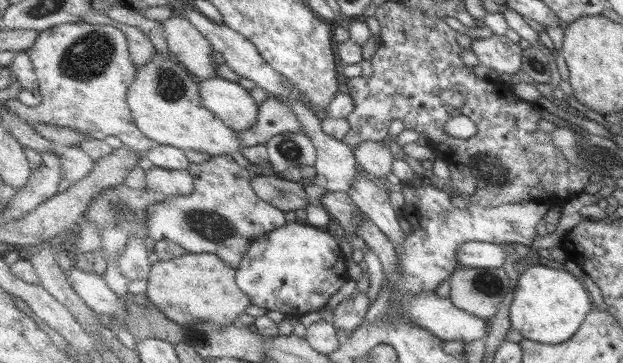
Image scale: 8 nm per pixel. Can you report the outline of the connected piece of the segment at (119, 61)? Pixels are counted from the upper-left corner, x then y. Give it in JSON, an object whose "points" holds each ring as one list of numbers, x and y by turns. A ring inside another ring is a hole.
{"points":[[83,20,62,24,41,32,36,45,27,52,35,63,39,90,44,99,35,108,17,104,16,114,23,120,32,125,44,122,69,127,90,139,106,140,110,135,114,135,119,137,124,145,140,152,142,156,147,155,157,145,141,130,141,127,138,127,129,104,129,91,138,77,138,68,130,55,130,41,118,25,92,24]]}

